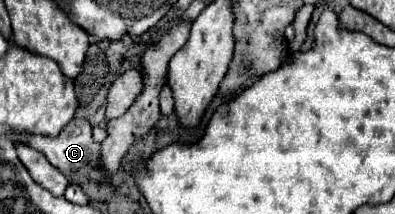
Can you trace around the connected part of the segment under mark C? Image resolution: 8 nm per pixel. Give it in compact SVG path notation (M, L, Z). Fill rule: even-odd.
M72 119L62 129L62 133L56 135L56 137L24 137L24 143L28 143L32 149L44 153L46 159L70 179L84 181L86 177L92 177L92 179L102 177L100 163L98 163L100 143L92 141L92 127L90 127L90 123L86 119Z

